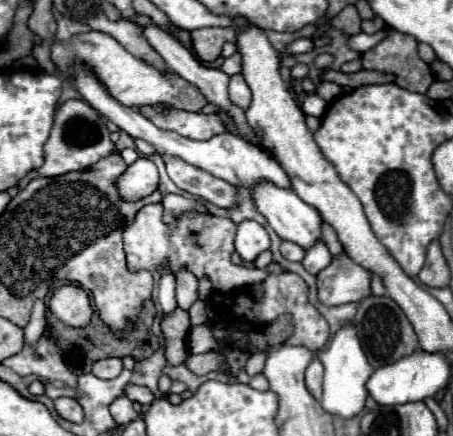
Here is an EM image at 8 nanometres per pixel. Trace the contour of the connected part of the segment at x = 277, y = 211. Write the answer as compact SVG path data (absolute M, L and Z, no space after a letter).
M260 181L256 185L252 185L250 189L250 197L254 201L254 207L258 209L258 213L262 213L270 227L278 233L280 239L286 239L286 241L294 241L298 243L302 249L308 249L312 243L316 243L318 239L322 239L322 231L320 231L320 225L322 225L322 217L320 213L306 205L292 189L282 189L282 187L276 187L274 183L270 181Z

